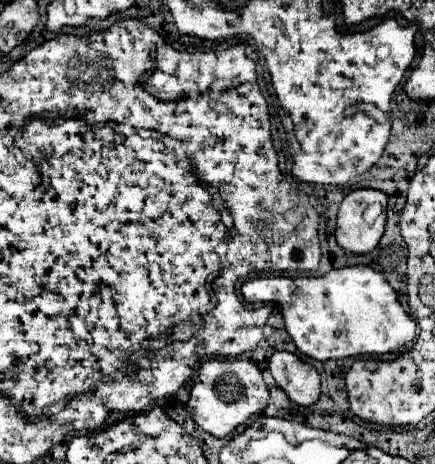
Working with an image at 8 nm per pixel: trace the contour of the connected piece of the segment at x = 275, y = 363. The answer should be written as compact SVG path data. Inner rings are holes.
M274 352L268 370L292 402L300 406L310 406L318 402L320 376L312 364L300 360L296 354L290 352Z

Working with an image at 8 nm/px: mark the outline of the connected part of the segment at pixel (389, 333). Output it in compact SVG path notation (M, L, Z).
M370 266L336 268L324 276L256 278L248 280L240 292L250 304L278 304L286 332L296 348L314 360L324 362L330 358L386 354L412 342L416 336L416 324L404 312L398 294L386 278Z

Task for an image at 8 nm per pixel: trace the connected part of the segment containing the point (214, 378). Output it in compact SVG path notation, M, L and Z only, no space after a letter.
M204 360L190 390L188 412L194 422L216 438L226 438L242 426L254 412L262 412L270 392L260 368L250 360Z

